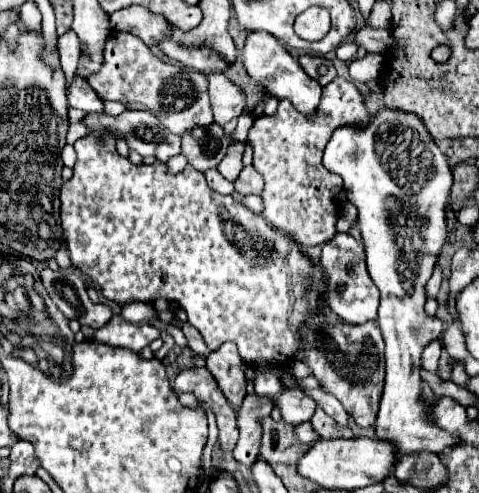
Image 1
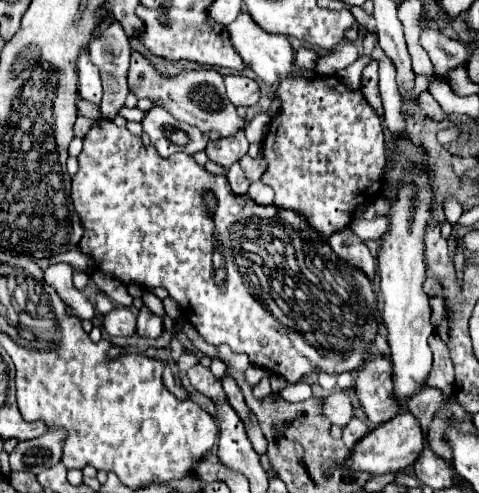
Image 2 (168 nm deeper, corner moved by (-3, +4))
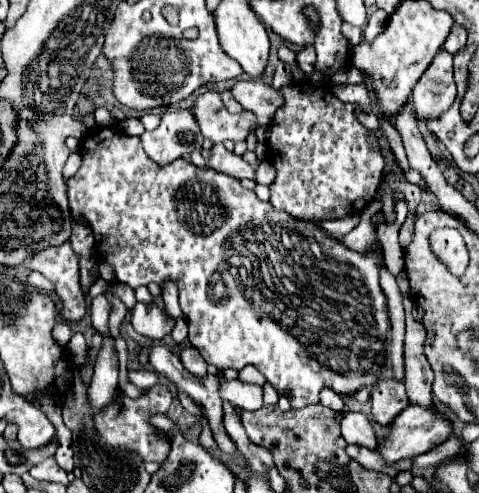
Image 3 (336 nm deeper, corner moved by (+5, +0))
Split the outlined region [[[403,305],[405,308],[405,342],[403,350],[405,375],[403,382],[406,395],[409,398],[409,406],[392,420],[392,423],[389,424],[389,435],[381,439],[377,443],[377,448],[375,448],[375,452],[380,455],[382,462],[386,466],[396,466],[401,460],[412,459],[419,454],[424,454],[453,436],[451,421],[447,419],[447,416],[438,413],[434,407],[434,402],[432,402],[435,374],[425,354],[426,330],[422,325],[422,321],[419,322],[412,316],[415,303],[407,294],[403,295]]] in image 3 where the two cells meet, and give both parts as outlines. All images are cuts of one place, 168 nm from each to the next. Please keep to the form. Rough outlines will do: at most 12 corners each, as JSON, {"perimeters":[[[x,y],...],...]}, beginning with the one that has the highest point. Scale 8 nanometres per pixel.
{"perimeters":[[[403,295],[403,382],[409,405],[437,413],[434,369],[425,354],[427,333]],[[409,405],[375,452],[386,466],[453,436],[447,416]]]}

